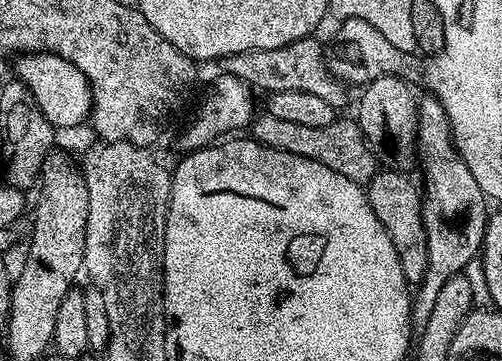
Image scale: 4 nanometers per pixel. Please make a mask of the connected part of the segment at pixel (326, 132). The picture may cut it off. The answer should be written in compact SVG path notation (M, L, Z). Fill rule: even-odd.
M259 113L249 124L249 135L266 147L281 149L285 153L297 153L313 161L321 161L321 165L333 169L333 173L341 173L341 177L349 177L349 181L360 185L366 185L377 170L376 148L372 147L354 118L337 117L329 125L310 126Z

